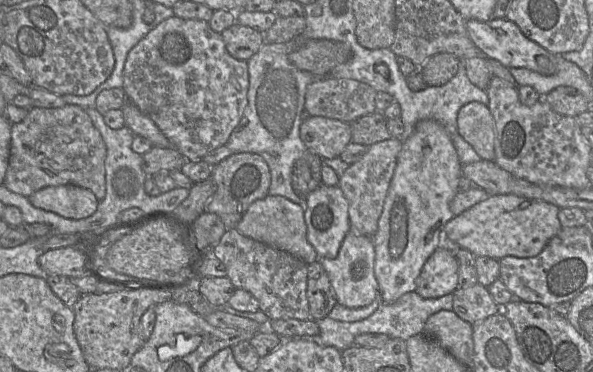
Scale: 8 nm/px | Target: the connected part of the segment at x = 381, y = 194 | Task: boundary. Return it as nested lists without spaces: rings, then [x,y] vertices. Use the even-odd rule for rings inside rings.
[[[394,137],[377,142],[369,146],[365,155],[339,177],[338,186],[349,205],[350,231],[355,234],[374,237],[401,148],[402,142]]]

